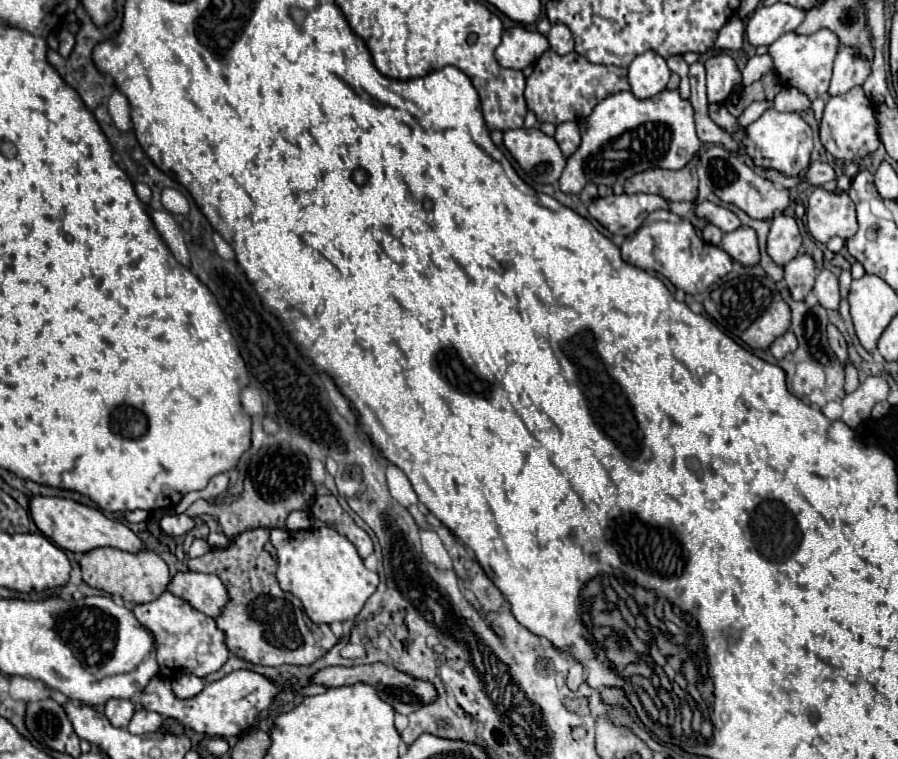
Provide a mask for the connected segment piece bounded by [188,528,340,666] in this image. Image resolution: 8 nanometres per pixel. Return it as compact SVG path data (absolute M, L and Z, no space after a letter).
M256 528L242 532L228 548L212 550L206 556L188 560L192 572L210 572L220 576L228 586L230 602L216 624L226 634L226 646L238 658L264 666L310 666L328 654L340 638L336 638L328 624L314 624L306 616L300 600L284 592L276 580L276 560L264 550L270 530Z

